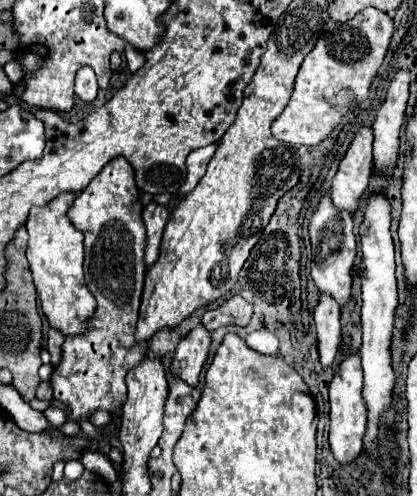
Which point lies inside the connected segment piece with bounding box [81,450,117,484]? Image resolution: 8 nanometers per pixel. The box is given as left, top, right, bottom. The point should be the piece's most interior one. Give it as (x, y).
(93, 461)

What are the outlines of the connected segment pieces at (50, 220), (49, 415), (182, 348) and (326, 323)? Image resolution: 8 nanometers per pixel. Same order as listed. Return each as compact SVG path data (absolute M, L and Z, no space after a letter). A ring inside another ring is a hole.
M61 194L47 206L33 206L25 224L29 232L27 260L41 300L41 310L49 326L59 330L63 336L83 334L97 308L97 300L83 280L83 232L79 232L67 218L67 210L73 200L75 194Z
M53 406L45 408L45 410L43 410L43 414L45 414L45 418L47 418L53 426L57 426L57 428L59 428L59 426L63 426L63 424L65 424L65 420L67 420L67 418L65 418L65 414L63 414L59 408L53 408Z
M199 324L195 330L191 330L179 342L179 346L175 350L175 356L171 360L169 372L173 376L185 380L191 388L195 388L199 384L201 368L207 360L209 344L211 344L211 334L203 328L203 324Z
M321 294L313 310L313 322L317 330L319 344L319 362L323 368L329 368L337 356L341 344L341 324L339 324L339 304L329 296Z

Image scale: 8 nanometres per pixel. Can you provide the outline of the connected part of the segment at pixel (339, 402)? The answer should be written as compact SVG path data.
M359 354L345 356L329 384L329 420L329 444L335 460L339 464L353 462L363 450L363 436L367 426L367 406L363 400L363 372L359 364Z

